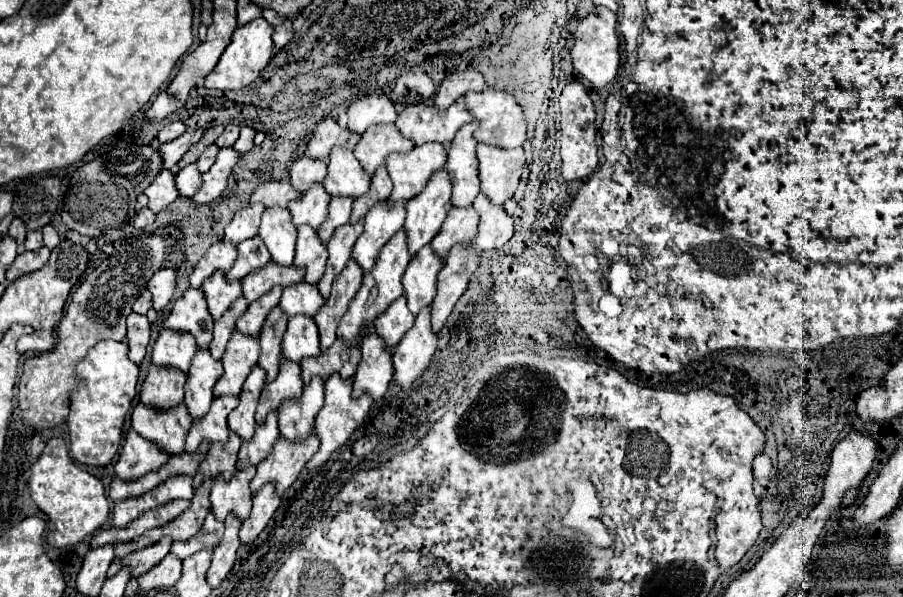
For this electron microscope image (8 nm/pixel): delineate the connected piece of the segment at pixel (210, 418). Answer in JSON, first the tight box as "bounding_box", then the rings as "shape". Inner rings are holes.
{"bounding_box":[186,395,240,453],"shape":[[[220,395],[212,401],[210,411],[192,421],[192,427],[186,435],[186,451],[192,453],[202,443],[202,439],[208,439],[210,443],[216,441],[228,441],[228,415],[234,407],[238,407],[240,397],[238,395]]]}

